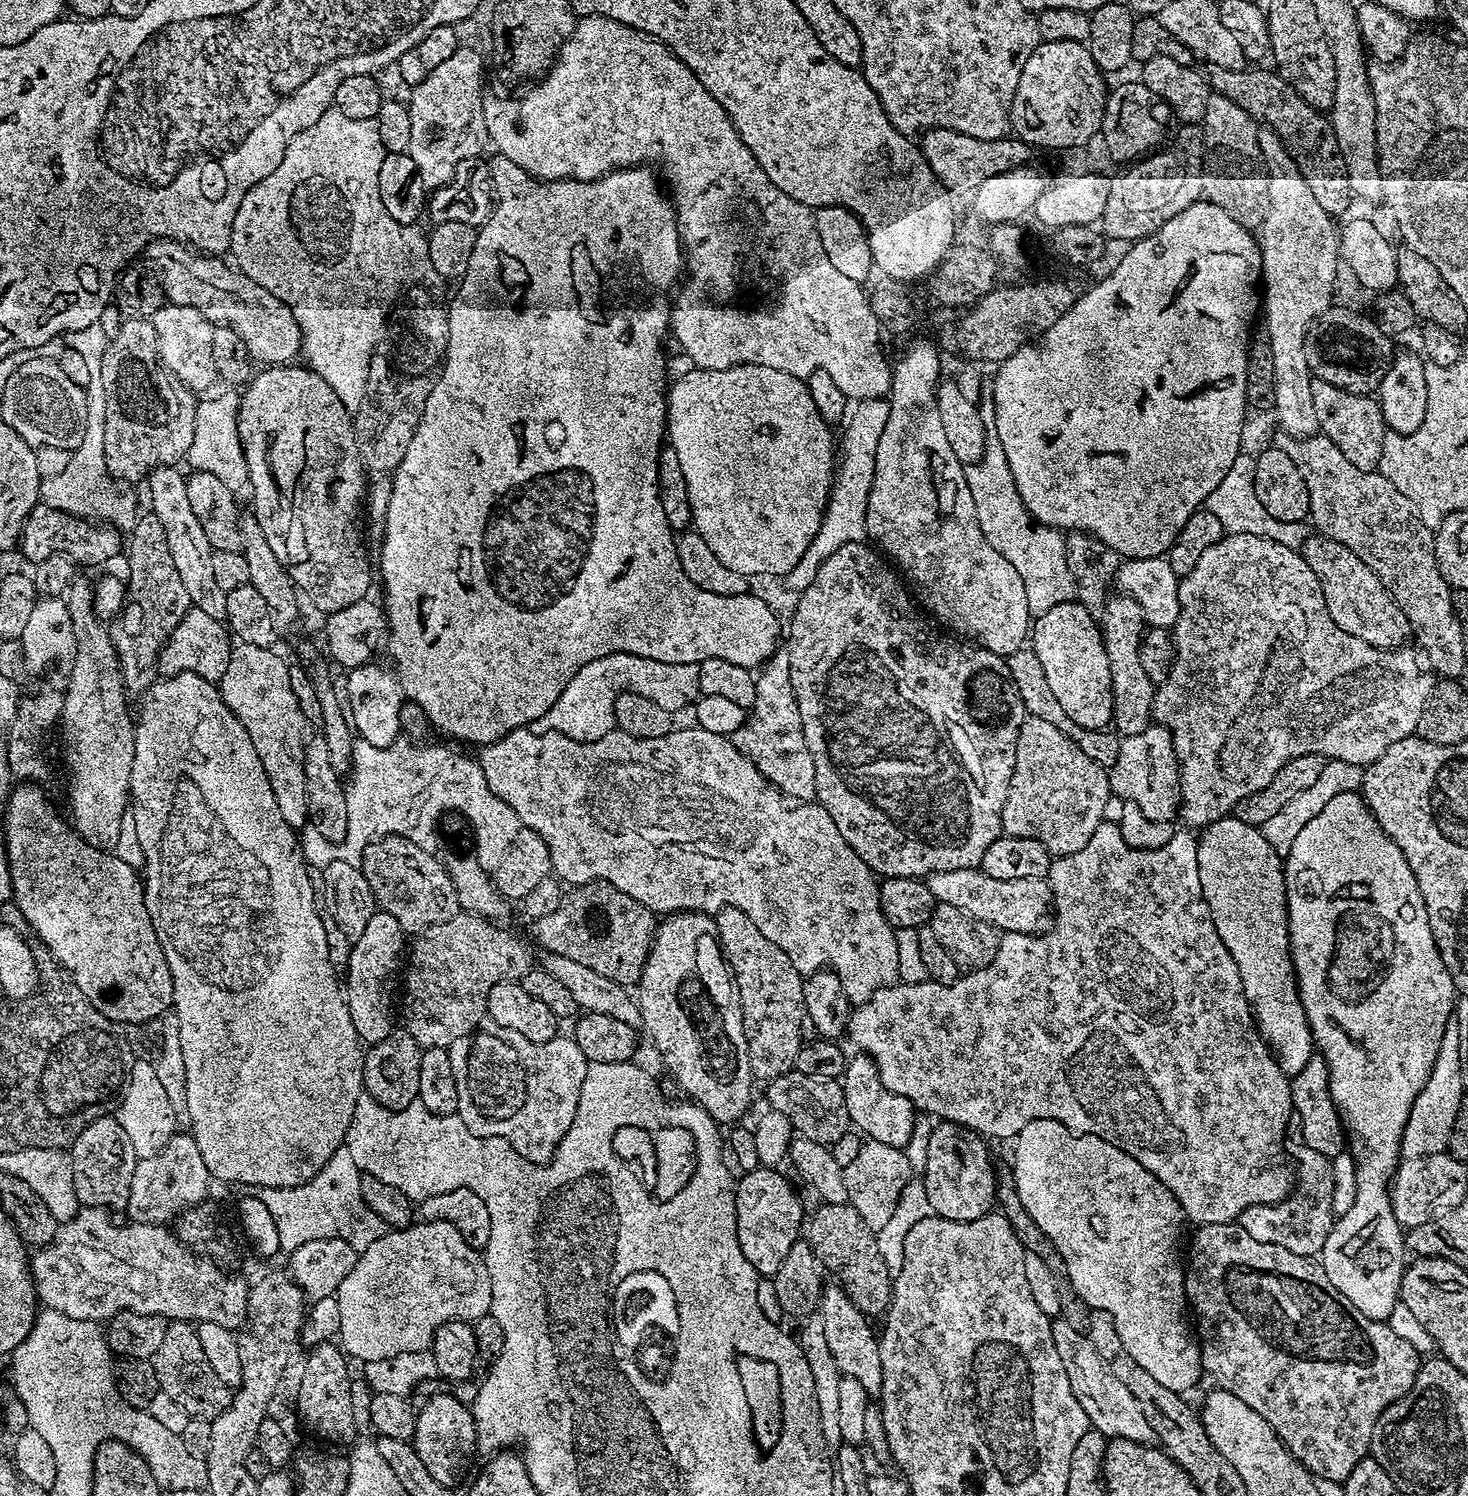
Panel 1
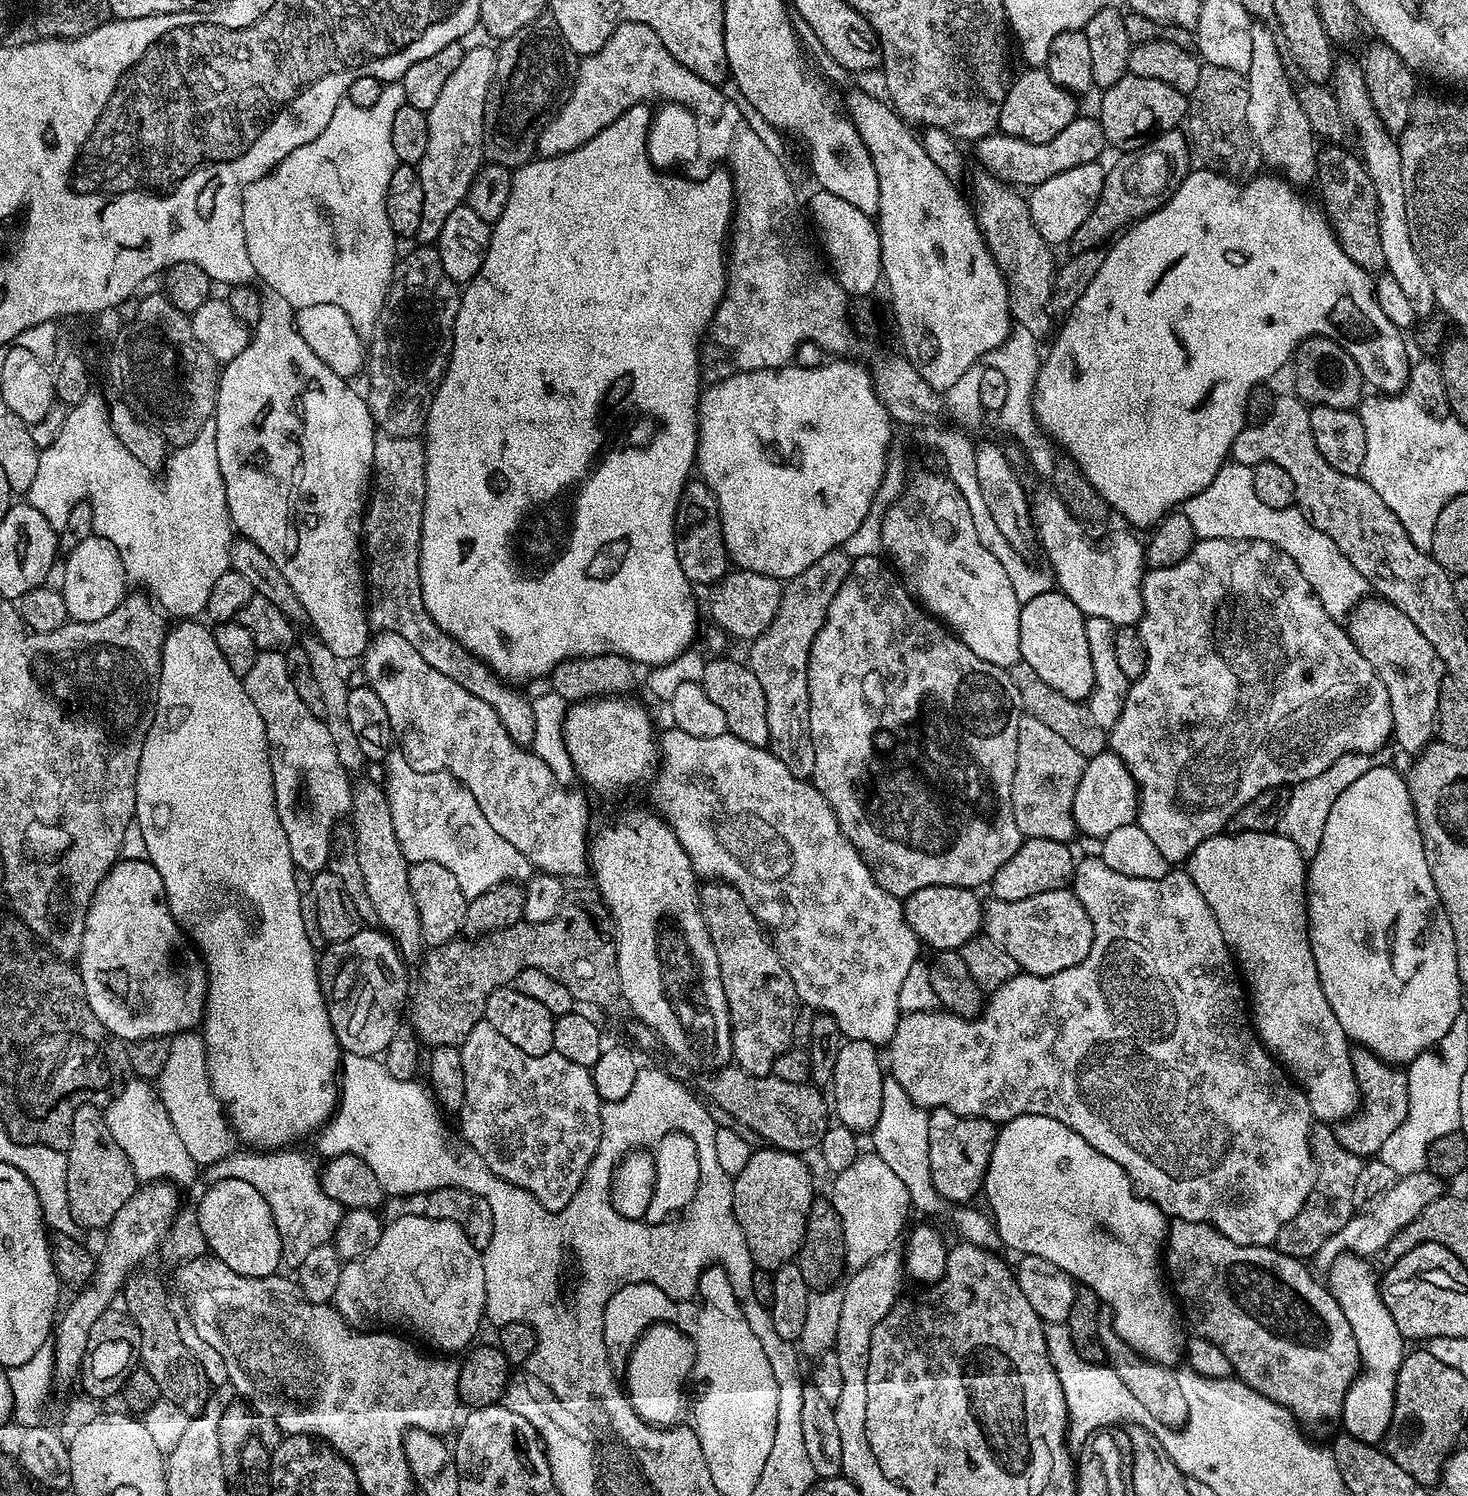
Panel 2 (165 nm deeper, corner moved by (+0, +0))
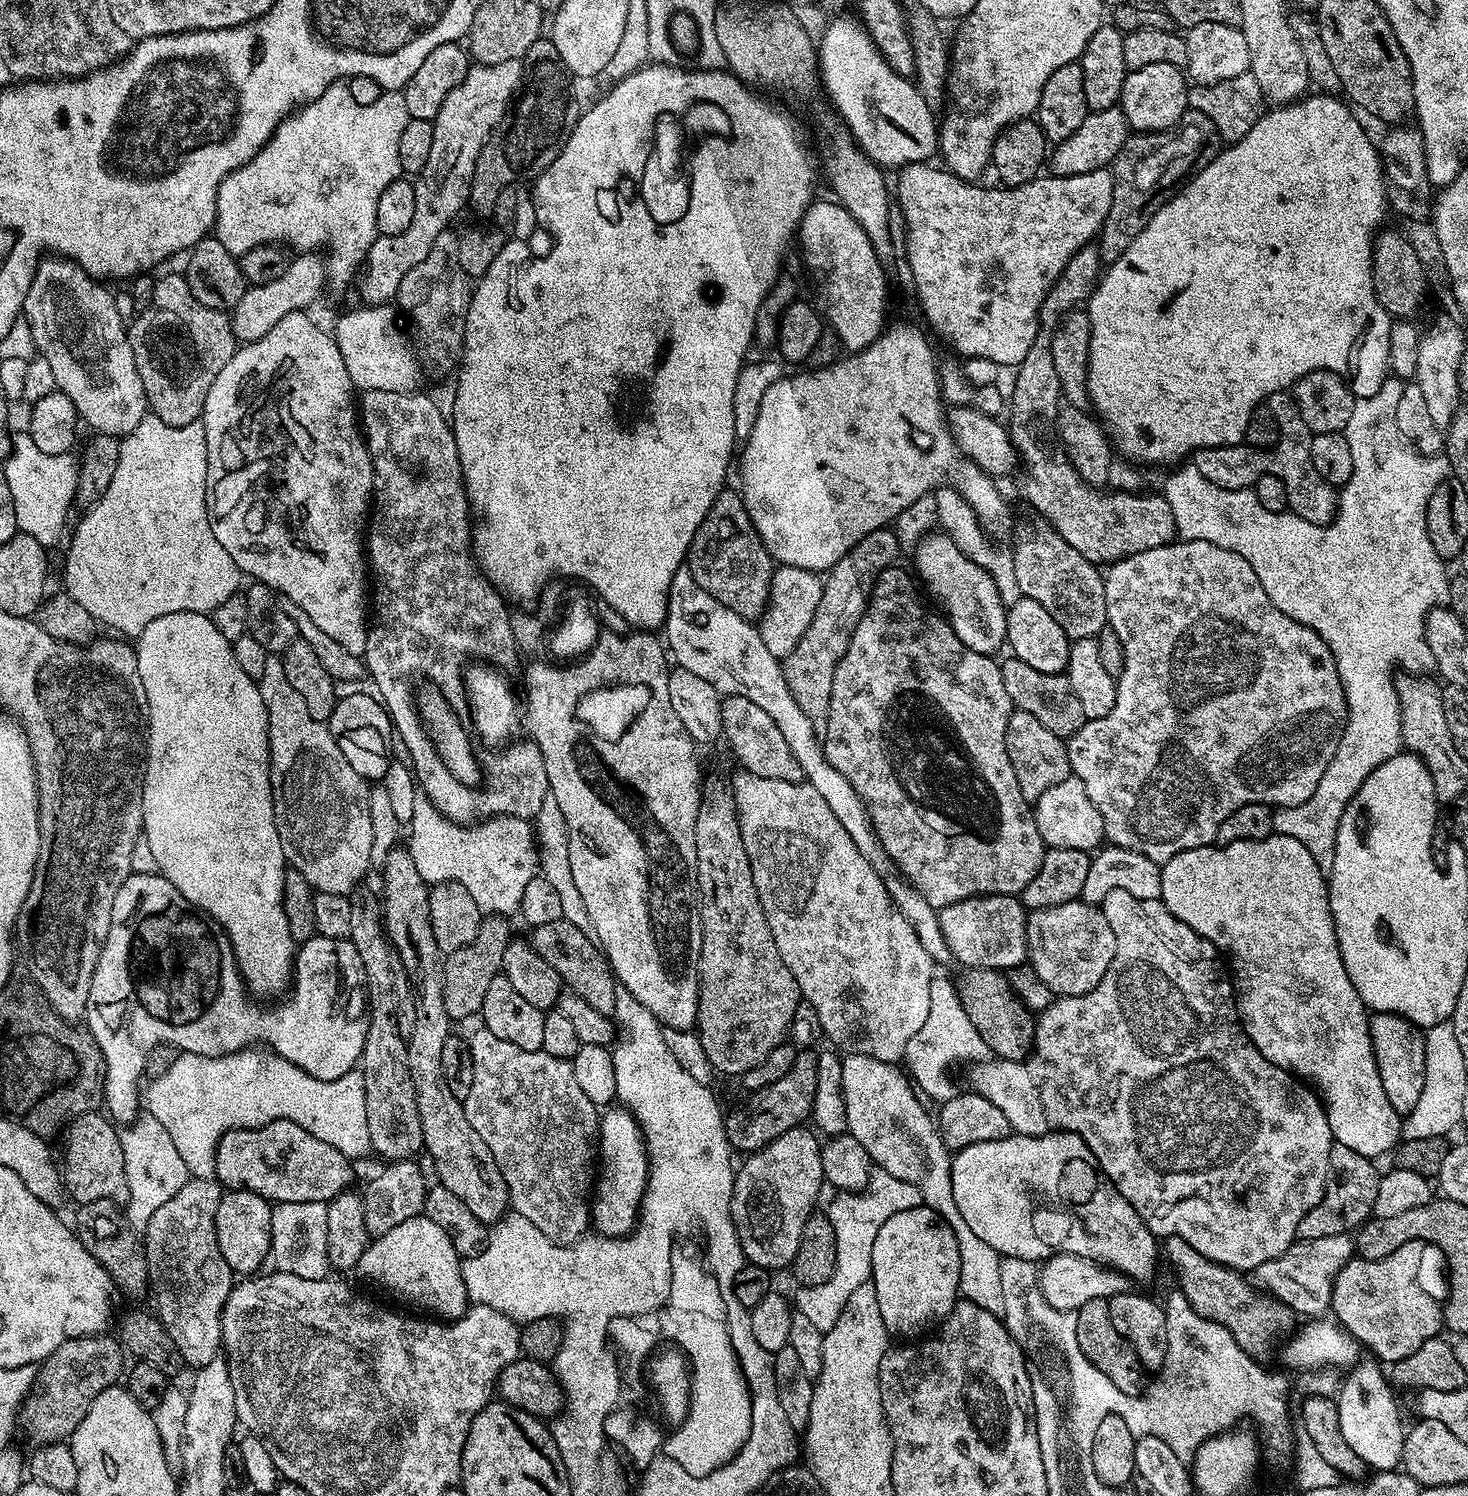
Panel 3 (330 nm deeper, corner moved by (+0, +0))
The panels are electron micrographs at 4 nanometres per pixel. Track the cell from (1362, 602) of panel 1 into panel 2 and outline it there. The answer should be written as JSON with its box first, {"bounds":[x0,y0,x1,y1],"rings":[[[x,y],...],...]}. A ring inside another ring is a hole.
{"bounds":[1346,598,1446,754],"rings":[[[1383,598],[1361,599],[1346,617],[1346,631],[1354,646],[1374,666],[1388,691],[1392,715],[1391,739],[1404,752],[1419,754],[1436,736],[1438,690],[1446,678],[1442,658],[1426,642],[1422,630]]]}

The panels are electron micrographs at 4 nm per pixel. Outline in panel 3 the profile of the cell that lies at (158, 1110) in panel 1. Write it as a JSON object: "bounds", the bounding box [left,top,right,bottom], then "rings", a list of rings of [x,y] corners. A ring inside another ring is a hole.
{"bounds":[119,1114,190,1230],"rings":[[[147,1114],[137,1115],[127,1126],[119,1129],[122,1142],[122,1154],[126,1162],[126,1182],[128,1183],[128,1202],[126,1215],[128,1223],[137,1230],[142,1230],[150,1222],[154,1210],[158,1210],[190,1179],[186,1162],[182,1162],[170,1134],[158,1118]]]}

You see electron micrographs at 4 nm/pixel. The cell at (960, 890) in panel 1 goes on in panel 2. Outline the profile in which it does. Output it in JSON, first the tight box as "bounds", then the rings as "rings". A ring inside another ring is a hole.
{"bounds":[983,887,1094,976],"rings":[[[1071,887],[1034,894],[1034,898],[1022,898],[1022,902],[995,898],[989,901],[983,905],[983,931],[1014,958],[1017,969],[1035,976],[1049,976],[1078,966],[1090,954],[1094,926]]]}

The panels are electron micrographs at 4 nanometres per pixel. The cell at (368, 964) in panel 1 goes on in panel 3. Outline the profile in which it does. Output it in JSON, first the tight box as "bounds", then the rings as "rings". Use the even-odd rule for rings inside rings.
{"bounds":[86,872,368,1126],"rings":[[[133,872],[126,882],[122,882],[122,890],[118,890],[114,897],[110,934],[106,934],[98,966],[90,982],[86,1013],[87,1031],[96,1039],[96,1045],[104,1056],[107,1115],[120,1126],[126,1126],[136,1118],[136,1107],[142,1104],[142,1088],[136,1083],[142,1080],[147,1052],[159,1044],[172,1044],[180,1052],[190,1054],[225,1056],[259,1045],[261,1040],[264,1043],[261,1045],[319,1080],[342,1078],[342,1074],[353,1071],[360,1063],[368,1021],[362,958],[358,958],[358,950],[354,950],[352,941],[314,935],[299,945],[294,957],[291,992],[292,997],[281,999],[277,1008],[260,1009],[256,1005],[259,1003],[244,987],[234,950],[220,923],[186,902],[186,898],[178,894],[166,877],[155,872]]]}

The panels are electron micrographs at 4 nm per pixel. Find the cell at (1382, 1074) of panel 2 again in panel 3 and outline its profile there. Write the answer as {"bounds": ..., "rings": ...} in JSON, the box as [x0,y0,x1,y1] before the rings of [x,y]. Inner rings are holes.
{"bounds":[1368,1012,1426,1117],"rings":[[[1372,1012],[1368,1017],[1372,1053],[1378,1066],[1382,1090],[1390,1098],[1390,1106],[1400,1117],[1407,1117],[1418,1106],[1422,1086],[1426,1086],[1426,1042],[1424,1032],[1406,1018],[1393,1012]]]}

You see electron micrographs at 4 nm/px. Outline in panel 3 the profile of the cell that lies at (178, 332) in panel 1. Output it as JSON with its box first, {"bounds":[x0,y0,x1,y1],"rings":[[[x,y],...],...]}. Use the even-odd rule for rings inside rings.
{"bounds":[231,254,329,342],"rings":[[[300,254],[289,263],[286,274],[274,282],[266,282],[248,287],[242,294],[242,302],[238,302],[236,308],[231,309],[232,333],[236,335],[237,341],[255,342],[261,340],[286,314],[291,312],[302,312],[311,309],[311,304],[320,296],[324,288],[324,280],[329,279],[328,266],[323,259],[320,260],[316,254]]]}

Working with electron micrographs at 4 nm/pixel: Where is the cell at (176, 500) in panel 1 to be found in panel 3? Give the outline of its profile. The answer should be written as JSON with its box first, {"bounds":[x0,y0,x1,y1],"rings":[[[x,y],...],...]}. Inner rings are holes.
{"bounds":[23,254,150,438],"rings":[[[55,254],[49,255],[47,258],[41,259],[40,265],[36,267],[36,273],[30,282],[30,290],[26,294],[23,315],[26,317],[30,330],[34,334],[37,353],[44,356],[46,362],[50,362],[58,391],[70,398],[77,408],[79,419],[85,425],[88,423],[93,428],[91,430],[93,433],[105,432],[111,436],[123,438],[130,435],[142,423],[145,416],[149,415],[150,409],[148,407],[148,399],[146,398],[146,390],[142,386],[142,378],[138,378],[138,366],[134,366],[134,350],[130,350],[127,327],[118,316],[113,293],[111,291],[107,292],[100,284],[103,283],[97,277],[90,275],[86,270],[82,270],[82,266],[77,264],[76,261]]]}

